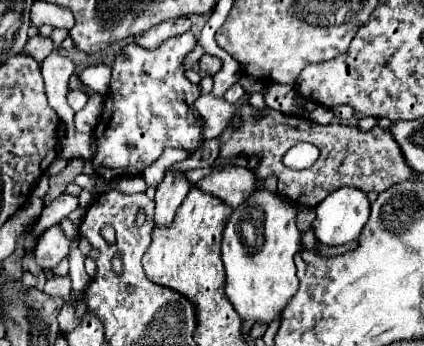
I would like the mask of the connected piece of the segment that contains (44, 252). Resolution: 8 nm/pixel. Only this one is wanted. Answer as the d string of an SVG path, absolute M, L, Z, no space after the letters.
M56 224L38 238L34 256L42 270L54 270L68 256L68 250L70 250L70 242Z

